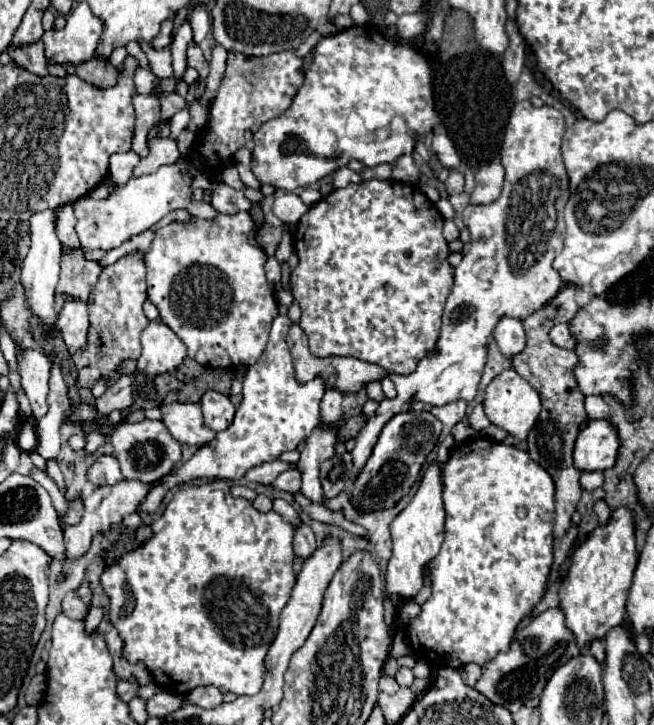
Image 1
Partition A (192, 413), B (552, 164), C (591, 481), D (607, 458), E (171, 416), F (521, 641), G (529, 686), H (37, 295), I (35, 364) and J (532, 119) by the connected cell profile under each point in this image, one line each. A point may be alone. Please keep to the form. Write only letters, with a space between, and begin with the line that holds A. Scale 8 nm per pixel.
A E
B J
C
D
F G
H
I

